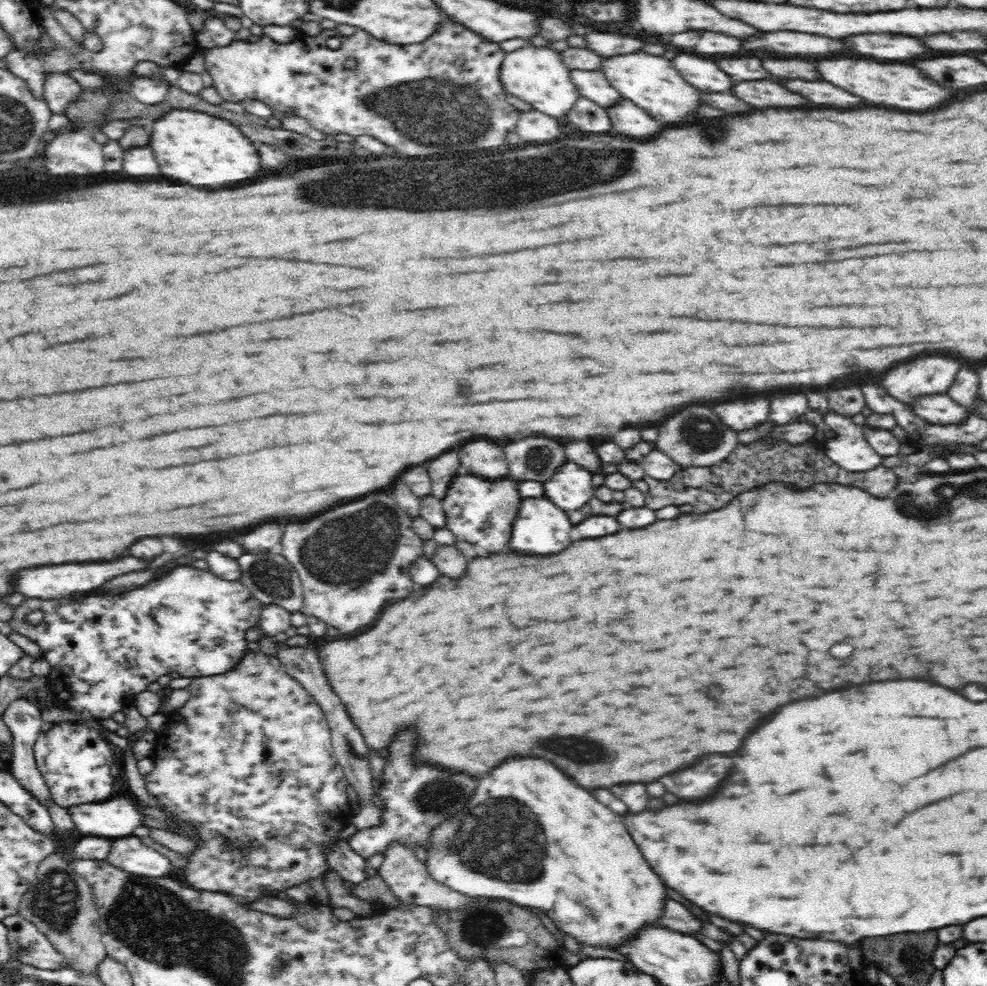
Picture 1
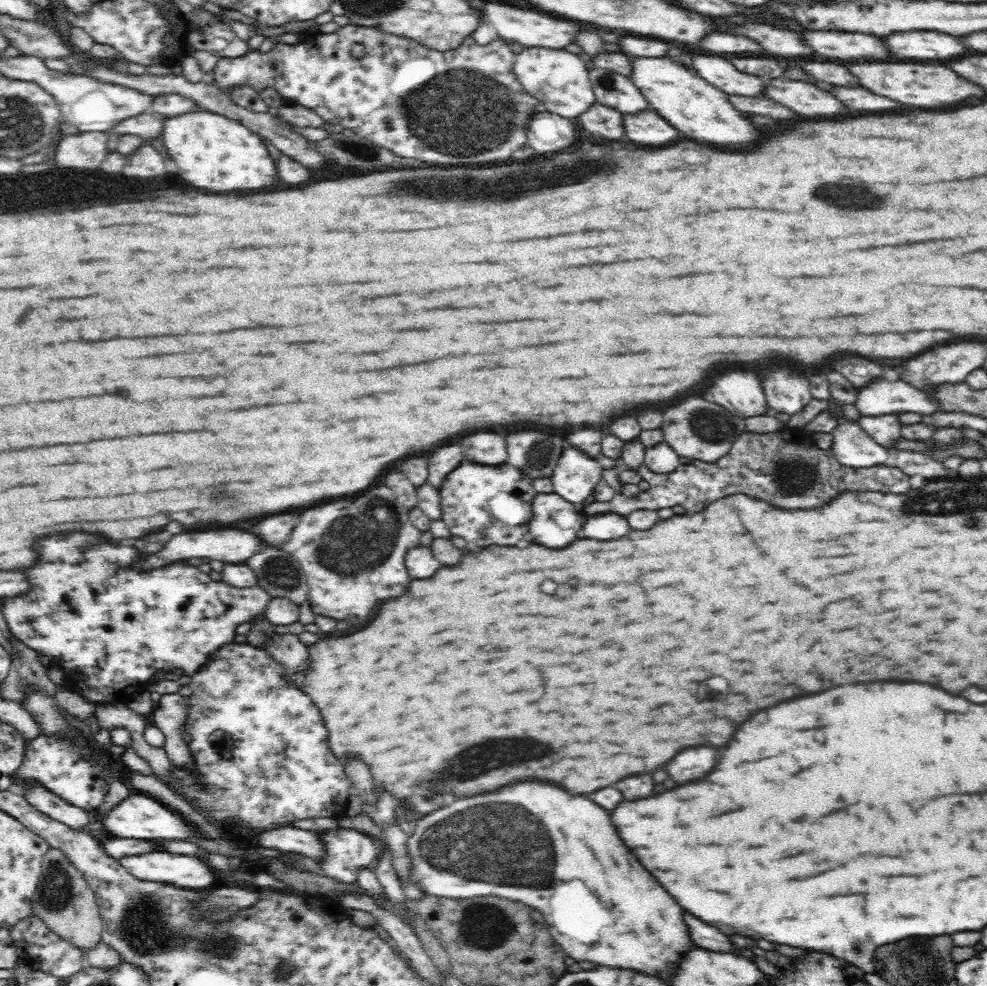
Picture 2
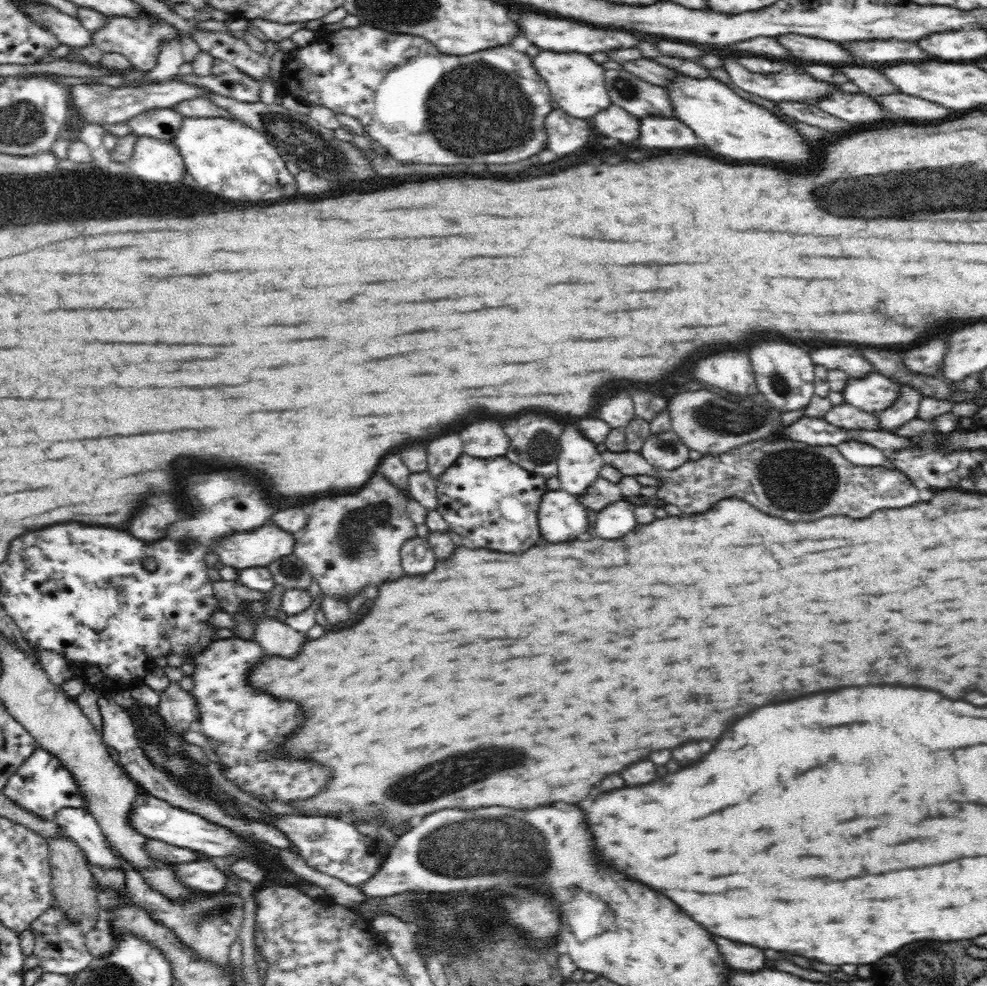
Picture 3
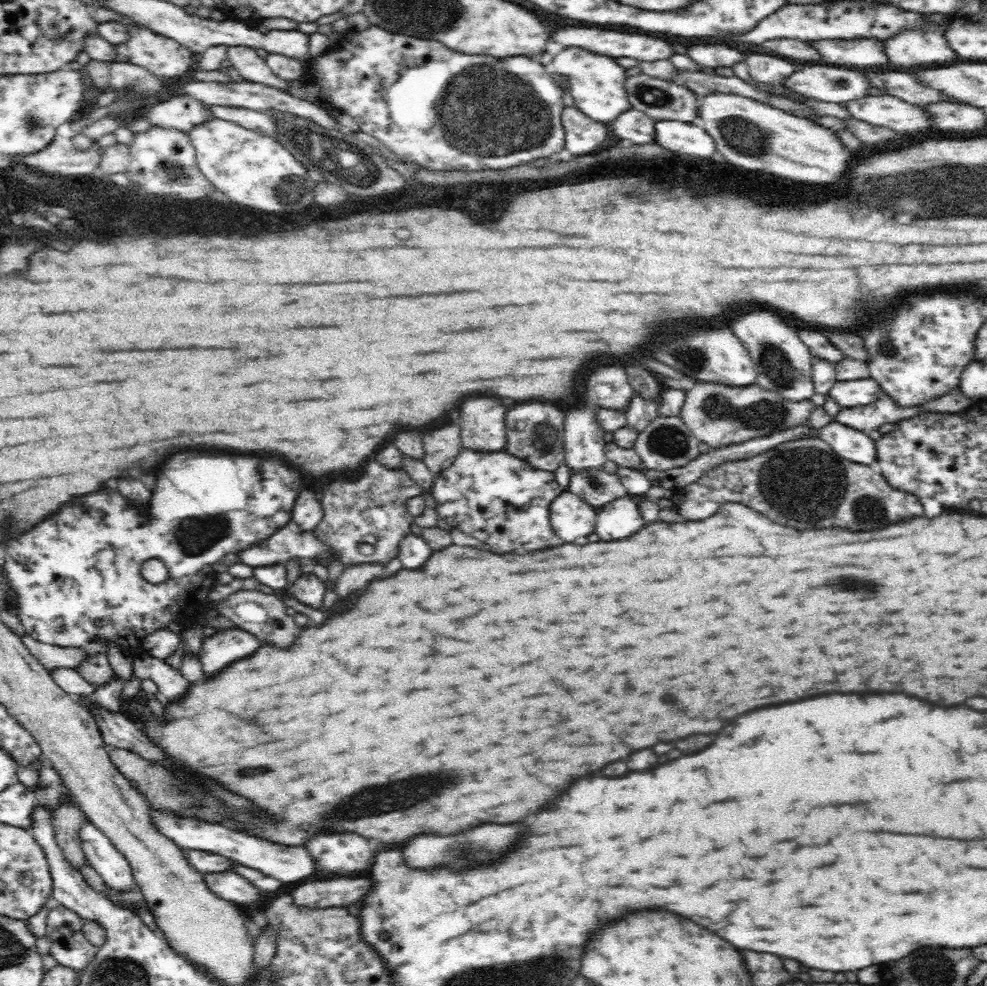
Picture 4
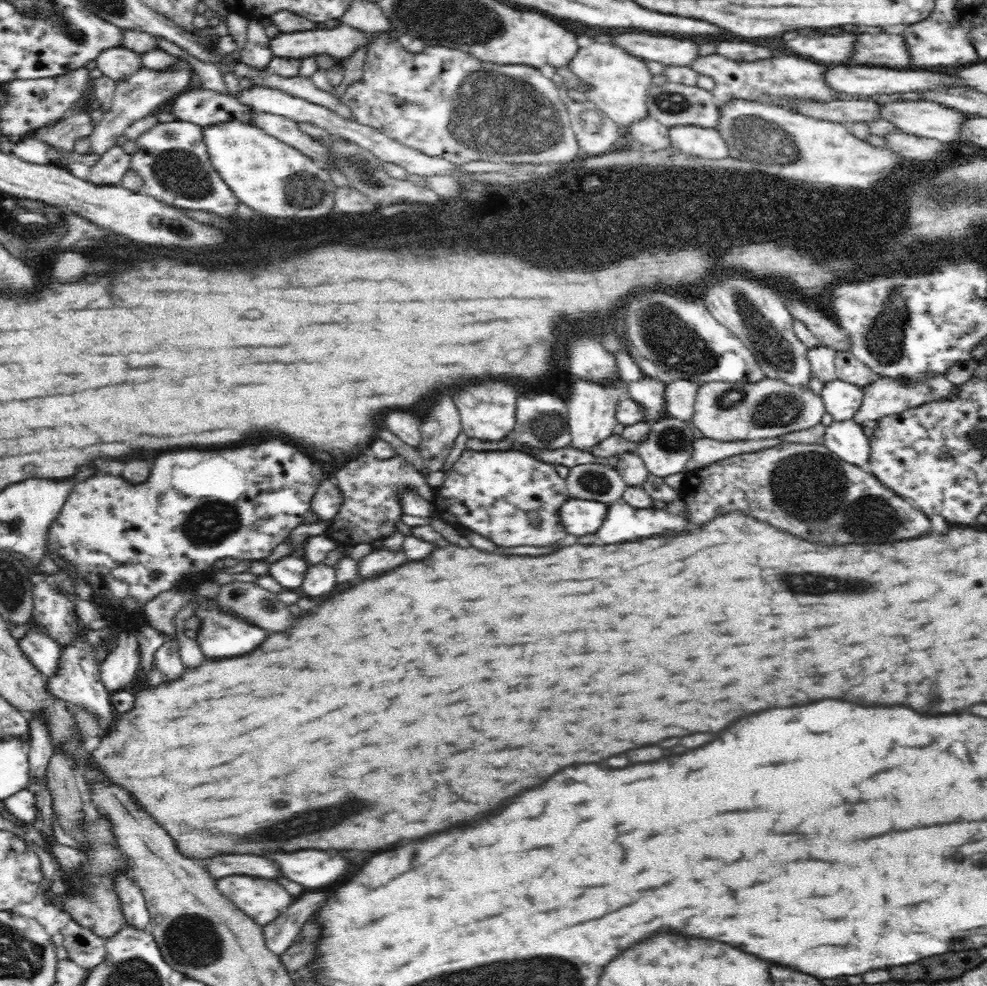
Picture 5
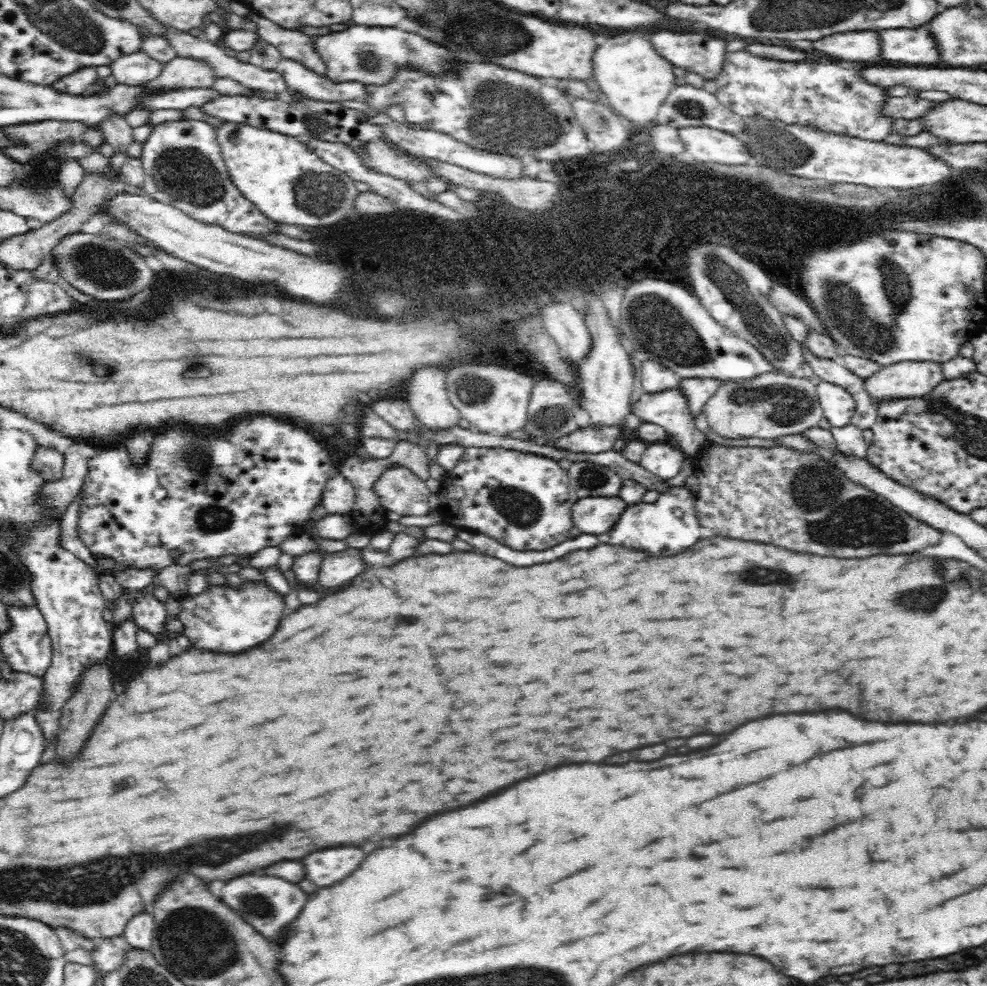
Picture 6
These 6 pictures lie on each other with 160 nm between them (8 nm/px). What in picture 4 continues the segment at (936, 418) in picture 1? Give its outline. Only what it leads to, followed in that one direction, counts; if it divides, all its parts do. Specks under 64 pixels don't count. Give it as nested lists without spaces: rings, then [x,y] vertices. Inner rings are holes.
[[[872,376],[856,380],[836,381],[829,396],[840,408],[862,408],[880,400],[885,394],[882,385]]]

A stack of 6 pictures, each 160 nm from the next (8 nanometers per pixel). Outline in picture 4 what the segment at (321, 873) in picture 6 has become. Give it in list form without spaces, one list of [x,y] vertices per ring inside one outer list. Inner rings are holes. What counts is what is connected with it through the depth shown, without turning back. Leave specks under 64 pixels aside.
[[[150,806],[148,810],[150,814],[150,820],[152,820],[152,826],[166,838],[174,840],[174,844],[178,848],[190,848],[190,850],[204,850],[204,852],[210,852],[210,854],[218,854],[230,862],[236,862],[236,864],[242,864],[242,866],[248,866],[248,868],[254,868],[254,870],[260,870],[262,874],[266,876],[272,876],[280,882],[304,882],[306,878],[309,878],[311,874],[315,874],[317,871],[313,860],[310,855],[306,856],[305,848],[301,846],[286,846],[280,843],[269,841],[252,834],[244,834],[245,830],[230,830],[222,824],[216,824],[216,822],[206,822],[206,820],[200,820],[200,818],[180,818],[176,816],[174,812],[168,812],[168,810],[154,810]]]

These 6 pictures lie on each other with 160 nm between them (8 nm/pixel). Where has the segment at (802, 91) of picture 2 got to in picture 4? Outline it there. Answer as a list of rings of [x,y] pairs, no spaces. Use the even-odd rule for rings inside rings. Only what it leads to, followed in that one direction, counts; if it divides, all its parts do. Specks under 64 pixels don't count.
[[[864,95],[840,103],[852,118],[868,125],[880,126],[904,134],[935,129],[920,105],[904,102],[894,96]]]

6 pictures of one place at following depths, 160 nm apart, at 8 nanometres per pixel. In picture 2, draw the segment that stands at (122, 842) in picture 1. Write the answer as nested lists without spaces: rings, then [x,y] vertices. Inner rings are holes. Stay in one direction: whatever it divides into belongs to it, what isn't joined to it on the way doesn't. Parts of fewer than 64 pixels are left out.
[[[152,849],[120,858],[118,862],[136,878],[165,882],[182,888],[204,888],[212,884],[206,864],[192,856]]]

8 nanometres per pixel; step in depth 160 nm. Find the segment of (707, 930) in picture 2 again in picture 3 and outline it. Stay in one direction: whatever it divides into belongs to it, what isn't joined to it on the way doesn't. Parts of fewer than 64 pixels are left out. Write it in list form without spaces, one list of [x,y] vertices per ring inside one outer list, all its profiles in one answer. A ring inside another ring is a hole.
[[[712,936],[714,944],[718,946],[720,956],[730,964],[730,966],[740,966],[744,970],[756,970],[762,968],[764,956],[758,948],[748,946],[748,944],[738,944],[722,936]]]

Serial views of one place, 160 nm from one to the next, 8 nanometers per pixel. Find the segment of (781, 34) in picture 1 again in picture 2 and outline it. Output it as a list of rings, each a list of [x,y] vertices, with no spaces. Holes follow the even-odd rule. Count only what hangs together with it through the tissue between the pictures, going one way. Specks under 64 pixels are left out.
[[[810,30],[802,34],[802,42],[822,58],[842,60],[884,60],[886,48],[876,36],[860,32],[836,32],[836,30]]]

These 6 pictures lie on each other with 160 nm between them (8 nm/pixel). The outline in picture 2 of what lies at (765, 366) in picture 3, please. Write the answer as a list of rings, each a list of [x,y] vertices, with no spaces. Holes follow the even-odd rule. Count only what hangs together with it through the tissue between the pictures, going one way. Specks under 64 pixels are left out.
[[[772,370],[764,376],[762,386],[769,407],[780,414],[797,414],[812,400],[808,380],[802,374],[788,374],[788,370]]]

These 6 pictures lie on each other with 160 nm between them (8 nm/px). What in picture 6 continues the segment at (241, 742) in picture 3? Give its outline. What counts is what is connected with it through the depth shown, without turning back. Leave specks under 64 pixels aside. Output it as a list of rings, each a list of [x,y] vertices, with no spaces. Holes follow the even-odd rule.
[[[243,582],[242,588],[232,588],[230,585],[209,585],[200,595],[181,598],[181,612],[177,617],[183,623],[183,632],[186,634],[194,648],[198,650],[208,650],[216,654],[238,654],[246,652],[264,640],[272,636],[272,632],[278,626],[278,616],[282,612],[284,602],[280,600],[278,593],[267,584],[256,584],[255,582]]]

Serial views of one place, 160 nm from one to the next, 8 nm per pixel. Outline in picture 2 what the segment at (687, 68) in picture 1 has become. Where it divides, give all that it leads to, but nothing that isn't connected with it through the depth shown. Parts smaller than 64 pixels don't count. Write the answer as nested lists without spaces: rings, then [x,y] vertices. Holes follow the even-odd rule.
[[[694,56],[690,62],[690,68],[704,78],[710,86],[726,92],[726,94],[738,94],[738,96],[758,96],[756,90],[760,90],[760,78],[752,78],[746,74],[740,74],[728,60],[718,56]]]

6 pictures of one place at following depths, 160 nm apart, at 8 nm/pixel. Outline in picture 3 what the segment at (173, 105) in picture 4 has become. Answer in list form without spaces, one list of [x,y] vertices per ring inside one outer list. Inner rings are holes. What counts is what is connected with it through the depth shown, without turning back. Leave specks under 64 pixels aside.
[[[160,108],[142,112],[128,120],[126,124],[137,137],[146,136],[171,141],[182,120],[184,117],[180,117],[171,108]]]

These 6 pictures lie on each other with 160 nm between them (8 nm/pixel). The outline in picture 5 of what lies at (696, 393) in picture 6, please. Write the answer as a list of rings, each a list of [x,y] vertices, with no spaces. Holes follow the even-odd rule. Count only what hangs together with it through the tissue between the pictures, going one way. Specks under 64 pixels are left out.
[[[675,378],[664,387],[665,412],[667,416],[684,419],[691,424],[693,402],[698,383],[695,381]]]

